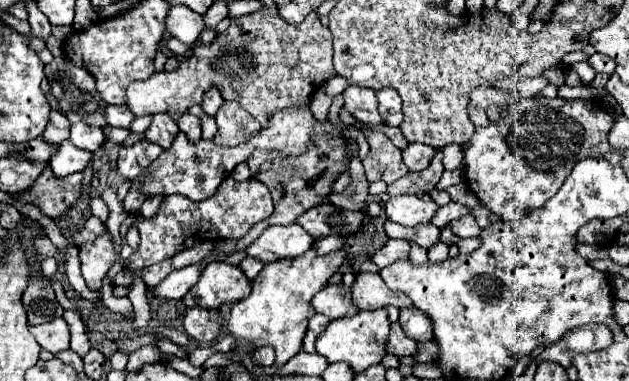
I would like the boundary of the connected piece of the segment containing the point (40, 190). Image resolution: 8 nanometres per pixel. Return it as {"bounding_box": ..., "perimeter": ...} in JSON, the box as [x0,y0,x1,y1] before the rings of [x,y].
{"bounding_box":[17,166,83,218],"perimeter":[[[45,166],[41,176],[33,182],[33,188],[17,194],[17,198],[35,204],[49,218],[59,218],[67,214],[73,202],[81,196],[81,178],[83,174],[57,178],[53,176],[53,170]]]}

